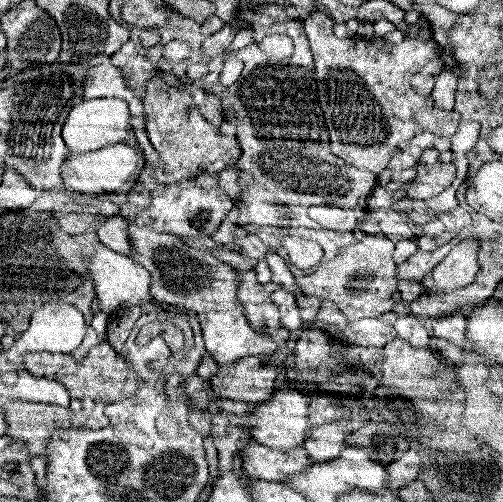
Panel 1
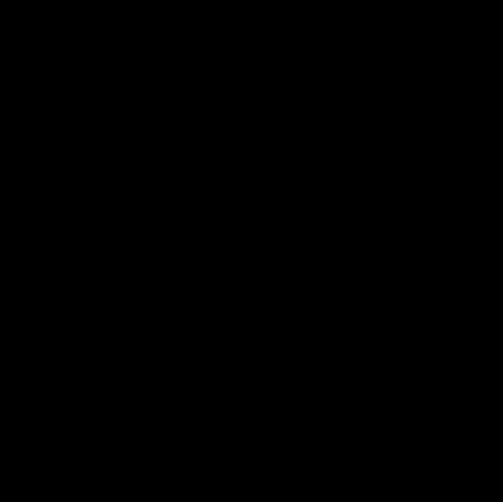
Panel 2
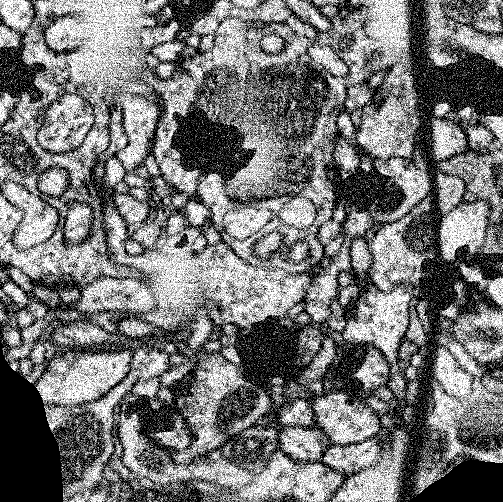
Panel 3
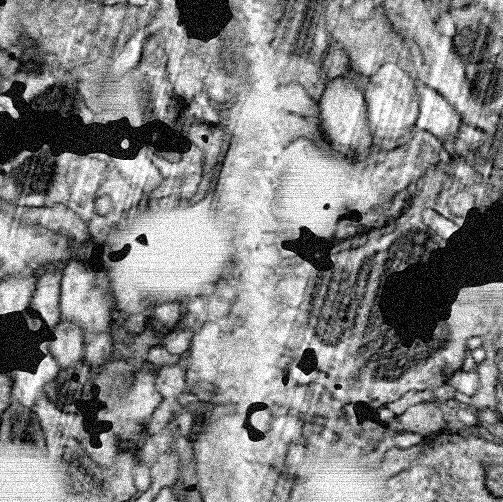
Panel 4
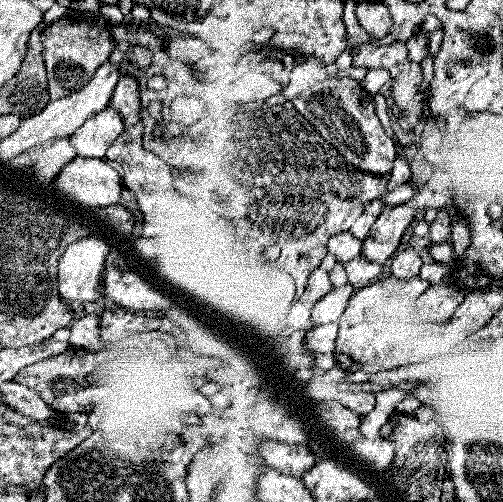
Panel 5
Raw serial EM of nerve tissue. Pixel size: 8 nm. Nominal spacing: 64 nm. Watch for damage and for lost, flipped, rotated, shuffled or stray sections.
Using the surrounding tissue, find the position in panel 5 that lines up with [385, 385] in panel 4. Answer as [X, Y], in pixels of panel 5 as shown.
[372, 159]

